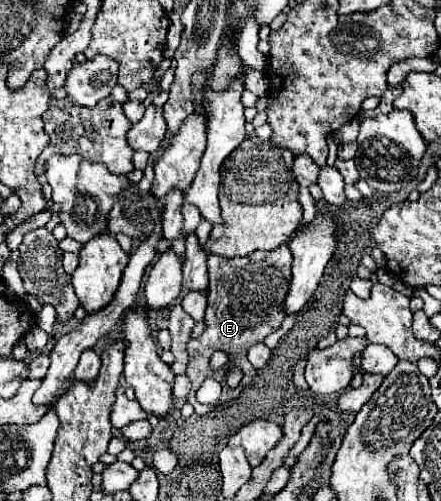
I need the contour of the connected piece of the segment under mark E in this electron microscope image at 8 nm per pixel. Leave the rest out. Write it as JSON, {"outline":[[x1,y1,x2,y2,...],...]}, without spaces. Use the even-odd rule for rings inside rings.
{"outline":[[282,245,274,251,254,251,246,257,234,257,234,259,226,259,220,255,208,255,210,289,208,289,208,309,206,309,206,317,204,317,206,327,198,339,188,341,190,363,188,363,186,375,192,381,192,389,188,393,188,403,194,405,194,413,204,415,204,413,216,409,218,405,224,405,224,403,236,399,238,393,242,391,242,387,254,379,256,369,248,363,246,349,264,341,266,335,270,335,272,331,276,331,282,325,282,321,286,317,286,313,282,311,282,305,284,305,286,293,290,289,290,273,292,273,290,267,292,267,292,253,286,245],[214,351,224,351,230,357,232,365,242,367,244,379,242,379,242,385,236,389,222,387,220,401,214,405,208,405,208,409,200,409,200,403,192,401,192,397,196,395,202,381,216,379,216,381,224,383,224,371,210,367,210,357]]}

